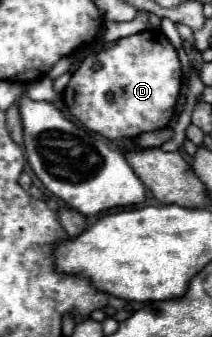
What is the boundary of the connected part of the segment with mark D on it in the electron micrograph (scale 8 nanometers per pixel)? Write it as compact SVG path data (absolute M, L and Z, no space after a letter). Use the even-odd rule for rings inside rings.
M144 30L86 56L72 74L62 96L72 120L106 140L116 142L166 128L172 120L180 86L182 66L176 48L162 32ZM94 62L102 62L104 68L92 70ZM110 93L112 98L108 98Z

